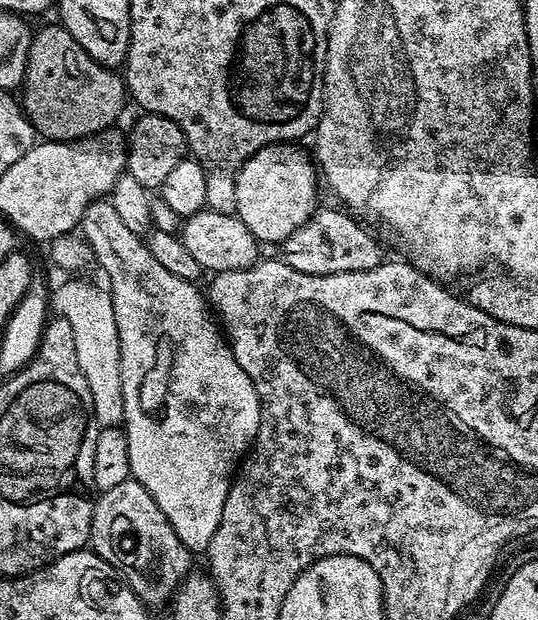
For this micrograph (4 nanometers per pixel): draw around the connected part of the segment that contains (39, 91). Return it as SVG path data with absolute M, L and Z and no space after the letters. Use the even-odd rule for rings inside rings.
M59 23L48 24L39 33L33 35L28 65L22 85L22 107L28 115L32 127L44 140L75 142L85 138L104 134L108 127L120 116L126 101L126 85L113 69L104 68Z

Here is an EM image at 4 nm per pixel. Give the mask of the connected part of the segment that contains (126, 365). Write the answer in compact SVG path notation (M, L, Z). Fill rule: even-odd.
M97 198L86 206L86 214L82 214L79 231L83 238L88 241L95 256L95 263L108 275L107 287L112 294L112 305L114 306L114 322L118 322L118 338L120 339L120 365L122 366L122 398L124 399L124 422L123 432L129 444L129 470L131 479L137 480L141 486L158 502L158 510L166 514L174 534L193 554L203 553L210 546L210 538L214 538L214 530L218 530L218 522L222 522L222 506L226 506L226 494L232 485L232 477L236 475L240 467L242 457L251 448L258 434L260 425L260 399L258 390L254 390L254 382L250 382L250 374L238 366L238 358L234 358L232 348L210 307L205 293L196 289L197 285L191 280L183 280L170 270L165 270L154 258L154 254L148 249L145 237L141 233L127 228L120 215L114 211L111 199Z

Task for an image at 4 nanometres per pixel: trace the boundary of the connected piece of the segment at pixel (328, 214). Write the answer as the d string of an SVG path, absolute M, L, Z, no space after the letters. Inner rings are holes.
M321 207L298 230L294 230L294 234L287 236L282 242L284 263L294 266L294 270L302 270L302 274L315 276L374 270L374 266L385 263L383 246L363 228L365 225L355 215L336 208Z

